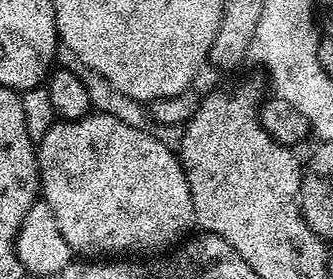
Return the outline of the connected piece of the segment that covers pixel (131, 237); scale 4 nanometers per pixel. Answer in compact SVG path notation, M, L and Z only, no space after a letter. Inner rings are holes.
M93 111L90 112L89 116L80 117L74 121L54 120L53 126L41 137L39 144L36 146L37 169L41 173L39 193L51 207L51 211L59 223L59 231L63 231L63 239L67 239L67 243L73 248L74 254L84 255L89 259L97 259L102 255L153 255L158 251L168 250L170 246L180 242L190 232L190 230L188 231L189 228L194 228L191 191L178 154L174 150L172 153L159 138L152 137L151 134L145 132L144 128L136 129L127 123L123 123L123 119L115 119L106 113Z

